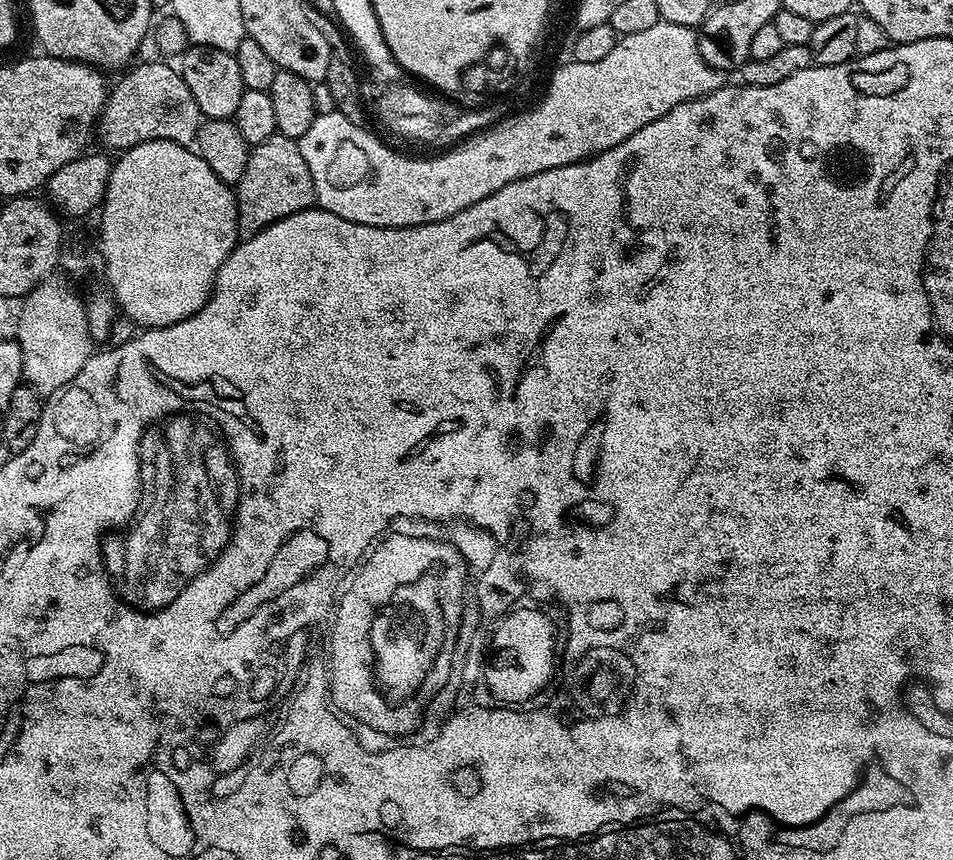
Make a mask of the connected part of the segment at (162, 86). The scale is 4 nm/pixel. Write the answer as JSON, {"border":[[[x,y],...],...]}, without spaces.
{"border":[[[162,63],[166,64],[140,64],[137,68],[129,67],[127,69],[129,72],[117,84],[111,85],[110,95],[104,103],[98,121],[98,137],[100,136],[106,147],[123,150],[151,140],[169,140],[175,144],[188,146],[195,141],[202,123],[198,102],[194,102],[194,94],[190,94],[190,86],[186,86],[179,71],[173,65],[172,68],[168,65],[171,63]]]}

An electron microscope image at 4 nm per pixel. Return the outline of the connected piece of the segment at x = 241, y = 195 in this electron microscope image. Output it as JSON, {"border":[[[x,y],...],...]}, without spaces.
{"border":[[[279,134],[266,138],[266,142],[255,145],[249,151],[246,170],[235,184],[234,191],[236,226],[239,235],[244,238],[316,204],[314,178],[310,178],[310,166],[306,166],[306,158],[302,158],[299,143]]]}

